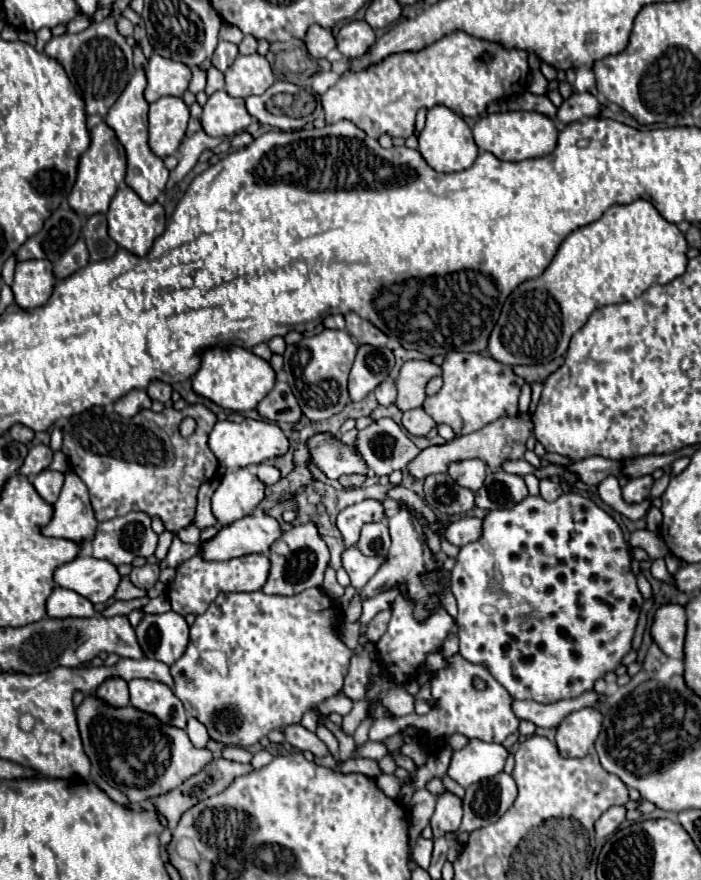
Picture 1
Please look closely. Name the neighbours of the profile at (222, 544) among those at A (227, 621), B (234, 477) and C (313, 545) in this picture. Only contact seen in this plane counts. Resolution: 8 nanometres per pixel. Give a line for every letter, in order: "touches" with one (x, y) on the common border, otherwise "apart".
A: apart
B: touches (238, 519)
C: touches (273, 543)

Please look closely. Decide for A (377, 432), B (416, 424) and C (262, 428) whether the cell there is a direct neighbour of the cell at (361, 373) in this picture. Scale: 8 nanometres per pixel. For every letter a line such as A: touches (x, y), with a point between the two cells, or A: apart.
A: apart
B: apart
C: apart

